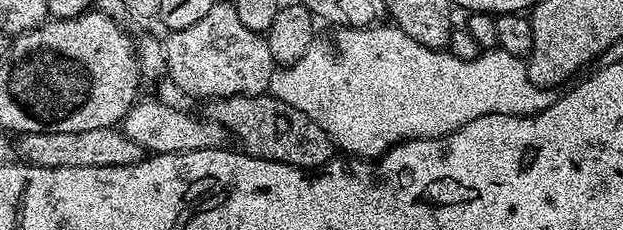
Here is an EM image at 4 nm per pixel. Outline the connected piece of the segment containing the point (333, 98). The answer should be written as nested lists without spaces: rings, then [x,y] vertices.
[[[376,24],[364,30],[339,28],[334,33],[335,46],[330,46],[329,43],[322,42],[322,40],[316,40],[311,43],[311,47],[305,52],[305,56],[301,56],[301,60],[280,65],[271,75],[269,93],[277,100],[285,100],[285,104],[293,104],[293,108],[297,108],[297,112],[305,112],[309,116],[309,120],[313,120],[313,124],[317,124],[317,128],[325,128],[325,132],[335,141],[336,147],[347,156],[375,160],[378,159],[380,154],[396,146],[398,142],[408,142],[410,138],[440,138],[446,134],[451,134],[465,124],[469,124],[469,120],[477,120],[481,116],[489,116],[490,114],[537,114],[539,111],[552,106],[557,97],[554,89],[540,88],[537,84],[533,84],[533,80],[529,80],[527,63],[524,59],[498,48],[480,52],[473,60],[457,60],[457,56],[453,56],[450,52],[430,50],[421,44],[417,44],[417,40],[405,36],[405,32],[401,32],[398,26],[394,24]]]

